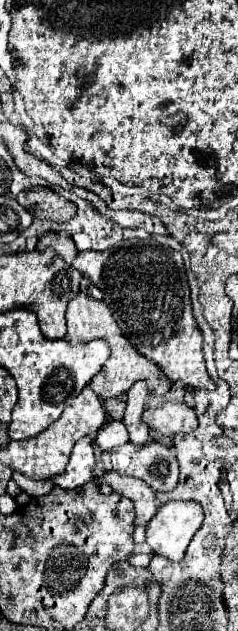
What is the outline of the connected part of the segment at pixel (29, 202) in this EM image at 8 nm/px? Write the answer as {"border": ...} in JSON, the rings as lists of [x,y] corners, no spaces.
{"border":[[[34,187],[22,191],[16,199],[38,219],[64,223],[76,215],[76,205],[72,201],[66,201],[62,195],[54,193],[48,187]]]}

